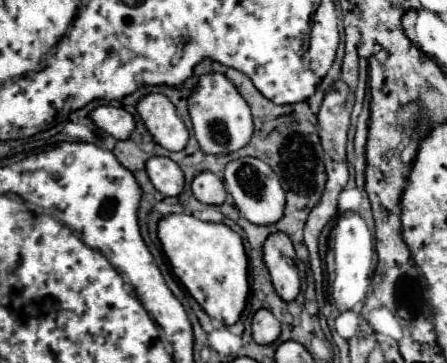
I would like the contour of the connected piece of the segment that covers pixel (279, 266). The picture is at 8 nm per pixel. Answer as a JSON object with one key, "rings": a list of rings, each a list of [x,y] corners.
{"rings":[[[273,233],[265,241],[263,251],[275,291],[283,301],[295,301],[301,291],[301,281],[295,267],[295,251],[291,239],[285,233]]]}

